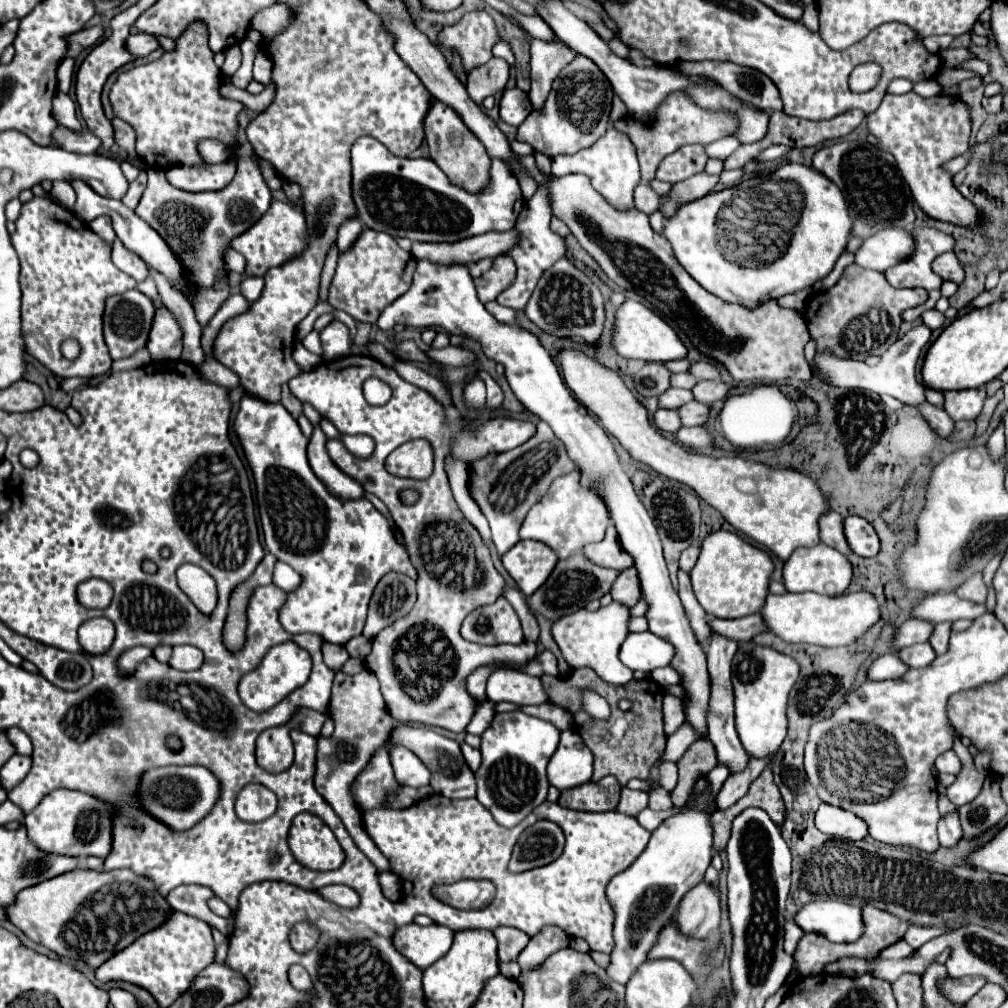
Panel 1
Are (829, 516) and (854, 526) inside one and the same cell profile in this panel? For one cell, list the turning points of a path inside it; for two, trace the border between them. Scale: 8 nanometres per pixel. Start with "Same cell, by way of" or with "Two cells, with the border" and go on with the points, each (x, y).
Two cells, with the border (844, 517), (844, 535), (847, 539), (848, 547), (852, 550), (852, 554)

